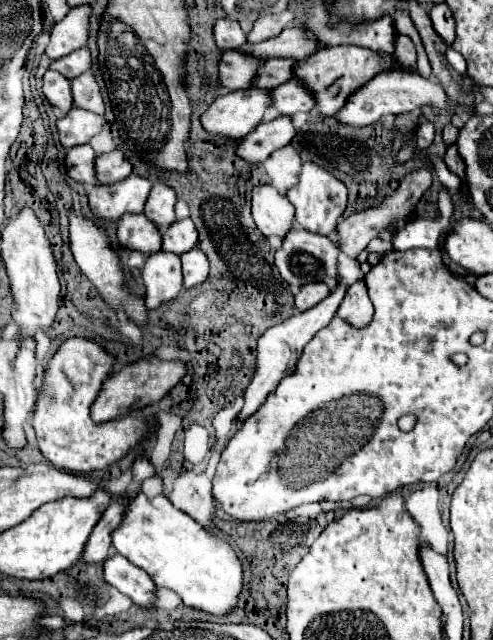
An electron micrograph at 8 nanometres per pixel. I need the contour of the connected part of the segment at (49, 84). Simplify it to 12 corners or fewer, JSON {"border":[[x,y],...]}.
{"border":[[55,70],[43,76],[43,94],[69,112],[71,82]]}

